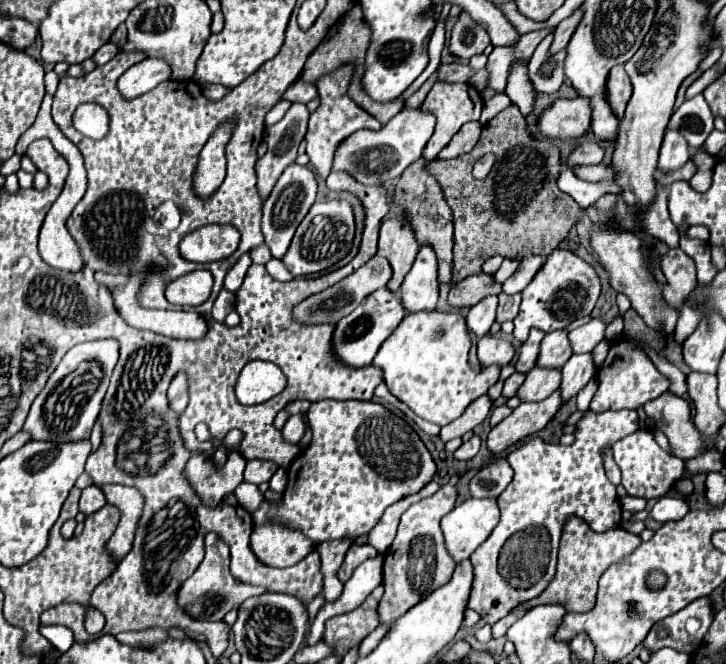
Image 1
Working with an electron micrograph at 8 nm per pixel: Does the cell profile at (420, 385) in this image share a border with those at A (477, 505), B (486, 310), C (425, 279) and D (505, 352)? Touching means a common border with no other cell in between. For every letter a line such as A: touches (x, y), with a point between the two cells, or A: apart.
A: apart
B: touches (467, 324)
C: touches (421, 310)
D: touches (491, 364)

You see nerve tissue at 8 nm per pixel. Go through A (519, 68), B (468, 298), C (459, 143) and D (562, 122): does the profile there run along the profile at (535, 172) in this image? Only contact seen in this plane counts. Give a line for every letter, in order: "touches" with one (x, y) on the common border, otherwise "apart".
A: touches (519, 109)
B: touches (467, 277)
C: touches (464, 153)
D: touches (551, 139)

